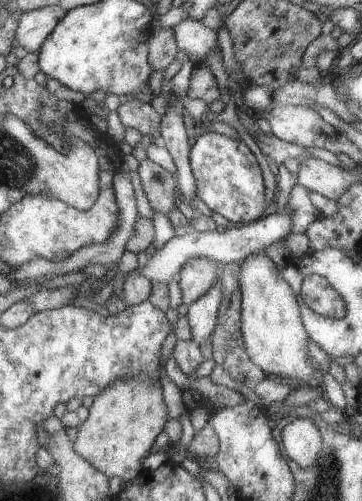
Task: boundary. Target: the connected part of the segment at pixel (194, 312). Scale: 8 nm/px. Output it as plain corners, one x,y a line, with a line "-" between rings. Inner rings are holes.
220,276
215,284
195,302
186,305
186,319
191,340
199,347
212,335
217,320
217,306
221,298

